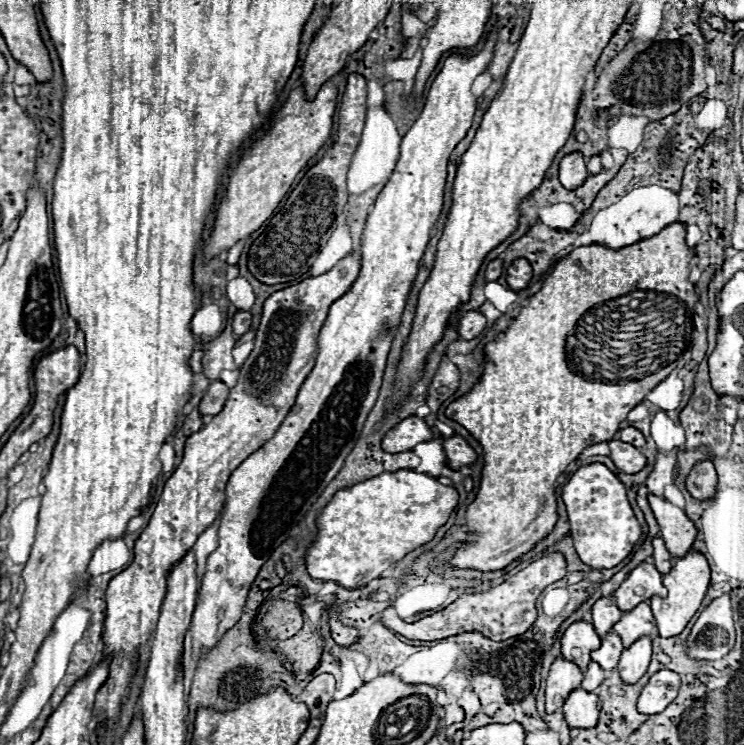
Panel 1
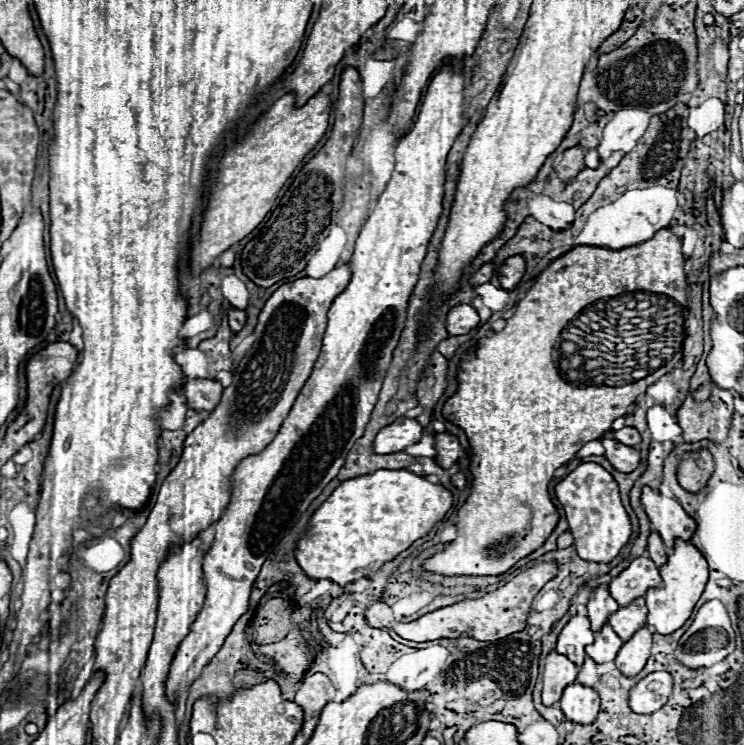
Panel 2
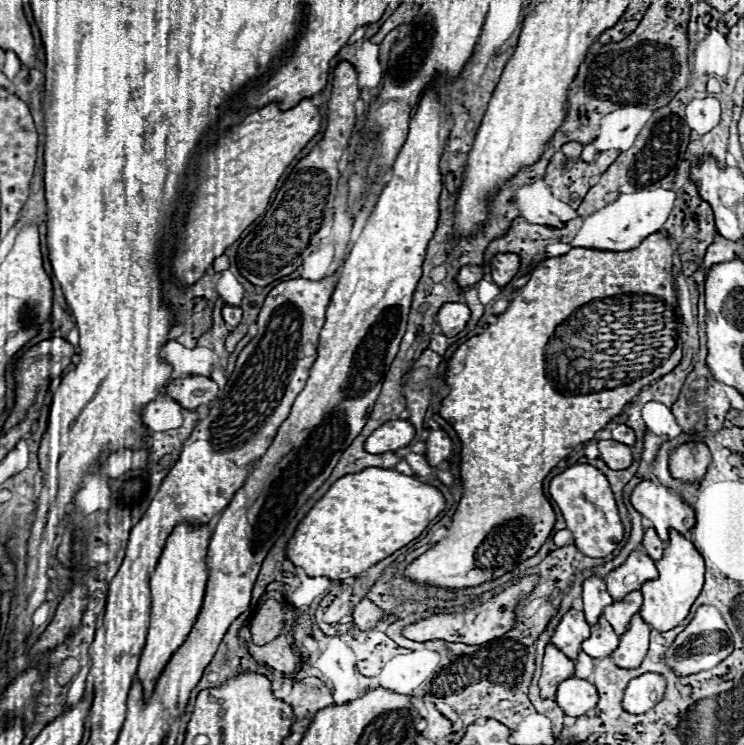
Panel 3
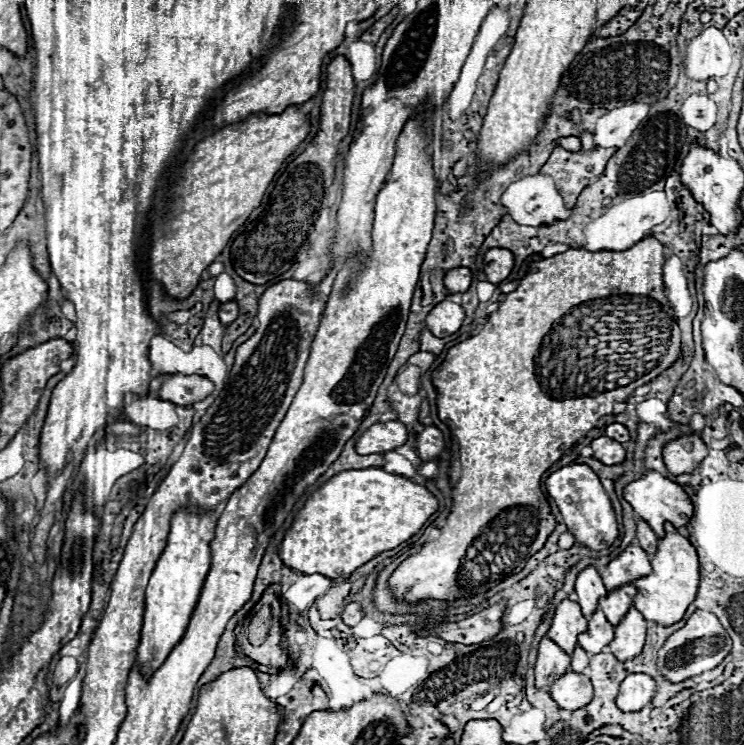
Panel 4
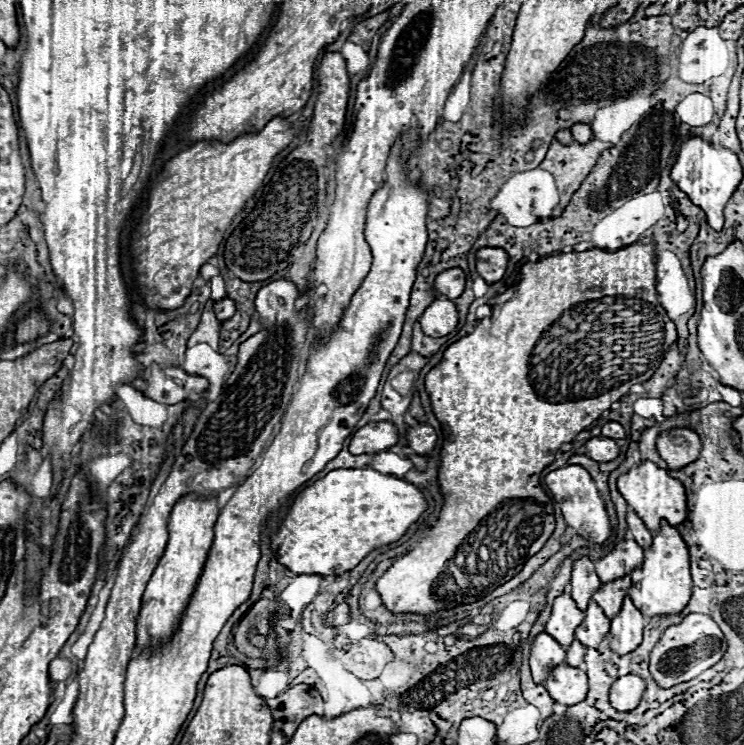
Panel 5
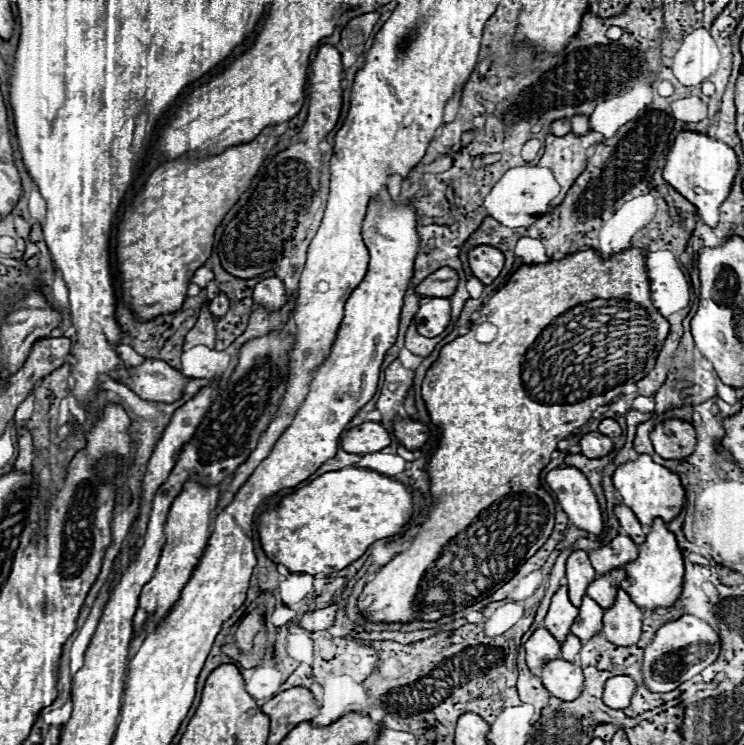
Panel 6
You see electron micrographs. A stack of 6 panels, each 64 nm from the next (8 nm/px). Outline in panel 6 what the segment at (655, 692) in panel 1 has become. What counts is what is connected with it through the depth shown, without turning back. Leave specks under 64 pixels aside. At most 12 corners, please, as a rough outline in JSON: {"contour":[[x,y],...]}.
{"contour":[[628,676],[608,678],[604,704],[622,710],[630,704],[634,682]]}

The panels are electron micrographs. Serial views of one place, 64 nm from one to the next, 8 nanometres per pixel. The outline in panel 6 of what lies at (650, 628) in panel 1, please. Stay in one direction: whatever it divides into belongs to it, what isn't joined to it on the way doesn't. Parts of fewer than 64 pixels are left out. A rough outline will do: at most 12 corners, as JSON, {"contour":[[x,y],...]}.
{"contour":[[622,568],[600,574],[590,582],[586,594],[602,608],[614,604]]}

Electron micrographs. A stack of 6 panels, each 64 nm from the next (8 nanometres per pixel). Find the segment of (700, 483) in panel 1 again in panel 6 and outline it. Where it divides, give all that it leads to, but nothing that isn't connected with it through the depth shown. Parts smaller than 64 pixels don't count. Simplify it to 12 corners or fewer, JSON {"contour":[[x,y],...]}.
{"contour":[[684,420],[654,426],[650,440],[662,458],[694,450],[694,426]]}

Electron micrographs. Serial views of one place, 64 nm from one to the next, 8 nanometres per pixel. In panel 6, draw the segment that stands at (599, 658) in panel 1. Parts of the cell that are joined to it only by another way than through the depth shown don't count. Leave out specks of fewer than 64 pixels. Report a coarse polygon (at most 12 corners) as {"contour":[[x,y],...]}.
{"contour":[[582,596],[578,618],[570,632],[590,640],[602,632],[602,610]]}

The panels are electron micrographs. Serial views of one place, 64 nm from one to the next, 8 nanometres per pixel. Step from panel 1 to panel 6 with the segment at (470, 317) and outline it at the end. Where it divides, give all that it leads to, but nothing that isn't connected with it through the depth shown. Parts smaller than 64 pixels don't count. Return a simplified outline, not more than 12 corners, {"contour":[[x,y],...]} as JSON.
{"contour":[[422,298],[414,316],[422,336],[438,336],[450,322],[448,298]]}

